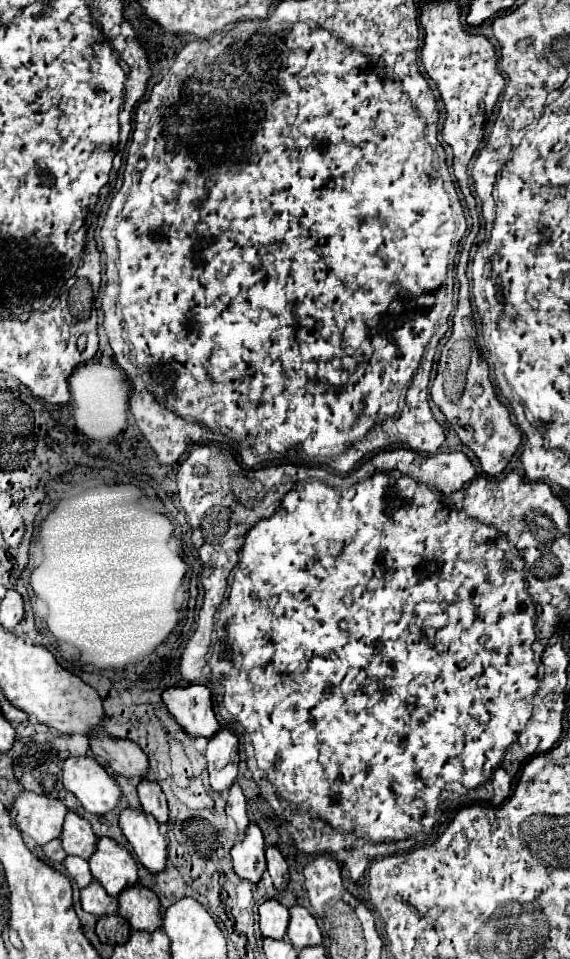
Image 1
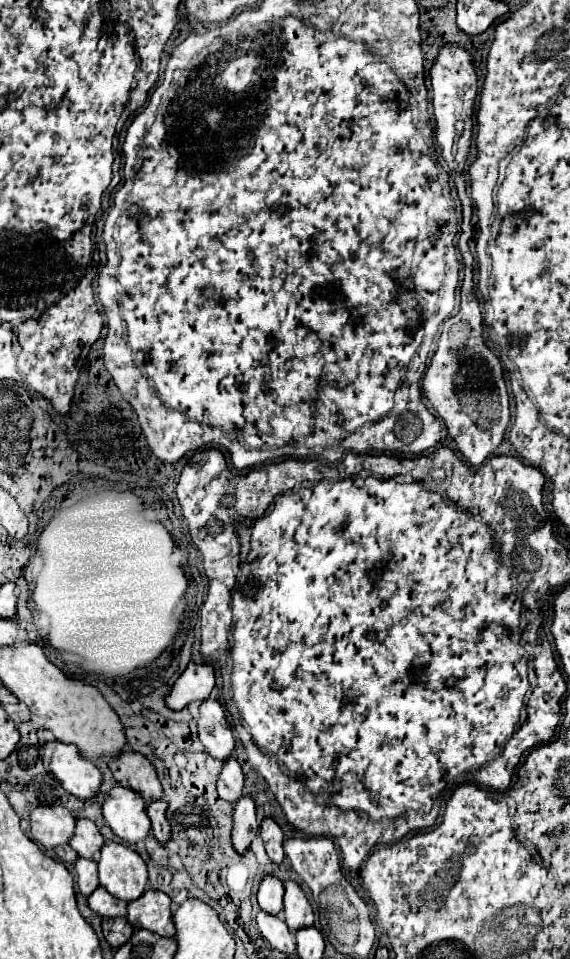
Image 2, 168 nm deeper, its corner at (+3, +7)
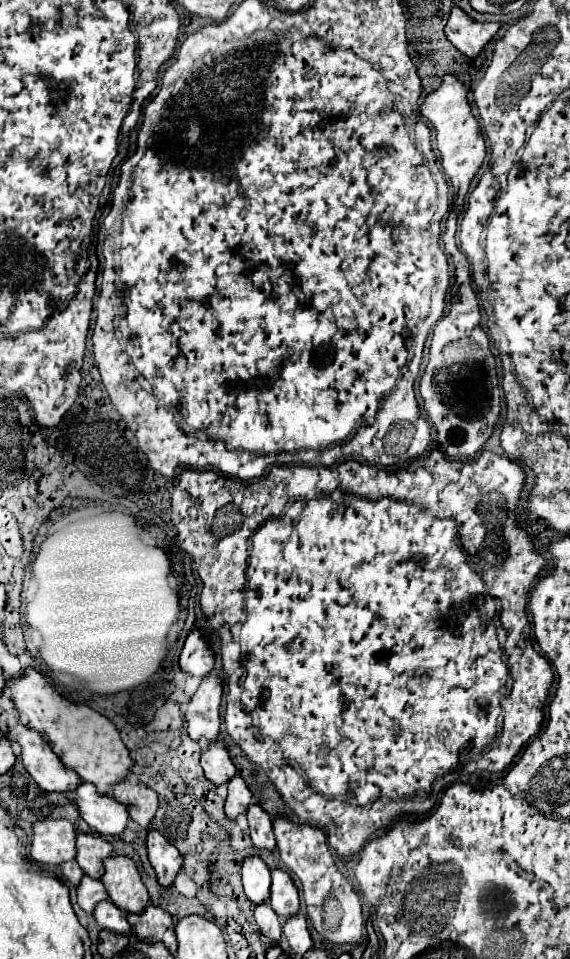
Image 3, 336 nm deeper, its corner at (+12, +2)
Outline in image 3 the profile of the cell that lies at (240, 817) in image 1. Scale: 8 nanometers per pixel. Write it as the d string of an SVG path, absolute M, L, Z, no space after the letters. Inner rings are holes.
M222 741L210 743L210 747L202 753L200 763L202 763L202 769L206 773L206 779L210 783L214 783L216 787L228 785L230 779L236 775L236 767L234 767Z

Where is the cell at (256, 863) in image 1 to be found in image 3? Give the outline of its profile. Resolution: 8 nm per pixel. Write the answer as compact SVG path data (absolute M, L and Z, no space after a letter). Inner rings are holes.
M236 775L236 777L228 783L228 799L226 799L226 805L224 805L226 817L228 817L230 821L236 821L238 815L246 813L246 809L250 807L250 799L252 799L250 789L246 787L244 779Z

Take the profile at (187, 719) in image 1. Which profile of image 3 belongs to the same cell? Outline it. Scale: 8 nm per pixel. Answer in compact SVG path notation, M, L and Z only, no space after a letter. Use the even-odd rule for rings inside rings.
M192 629L192 633L186 639L186 645L180 653L180 669L194 677L206 677L214 667L214 653L208 647L208 643L202 639L198 629Z

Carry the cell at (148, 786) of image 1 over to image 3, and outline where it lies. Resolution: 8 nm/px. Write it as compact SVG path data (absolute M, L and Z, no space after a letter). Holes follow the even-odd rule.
M156 829L148 831L146 847L148 847L148 859L158 875L158 883L164 887L172 885L176 873L182 867L182 857L178 849L172 843L168 843Z

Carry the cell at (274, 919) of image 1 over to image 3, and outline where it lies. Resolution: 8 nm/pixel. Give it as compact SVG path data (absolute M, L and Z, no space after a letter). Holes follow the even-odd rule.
M246 857L242 865L242 883L246 897L258 905L270 899L270 869L260 857Z

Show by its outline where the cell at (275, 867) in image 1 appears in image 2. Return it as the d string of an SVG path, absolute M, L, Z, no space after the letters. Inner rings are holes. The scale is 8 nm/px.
M263 818L259 832L261 832L261 838L265 842L265 850L267 850L269 858L273 862L281 862L283 856L285 856L285 852L283 852L283 830L281 830L281 826L275 820L271 820L271 818Z

